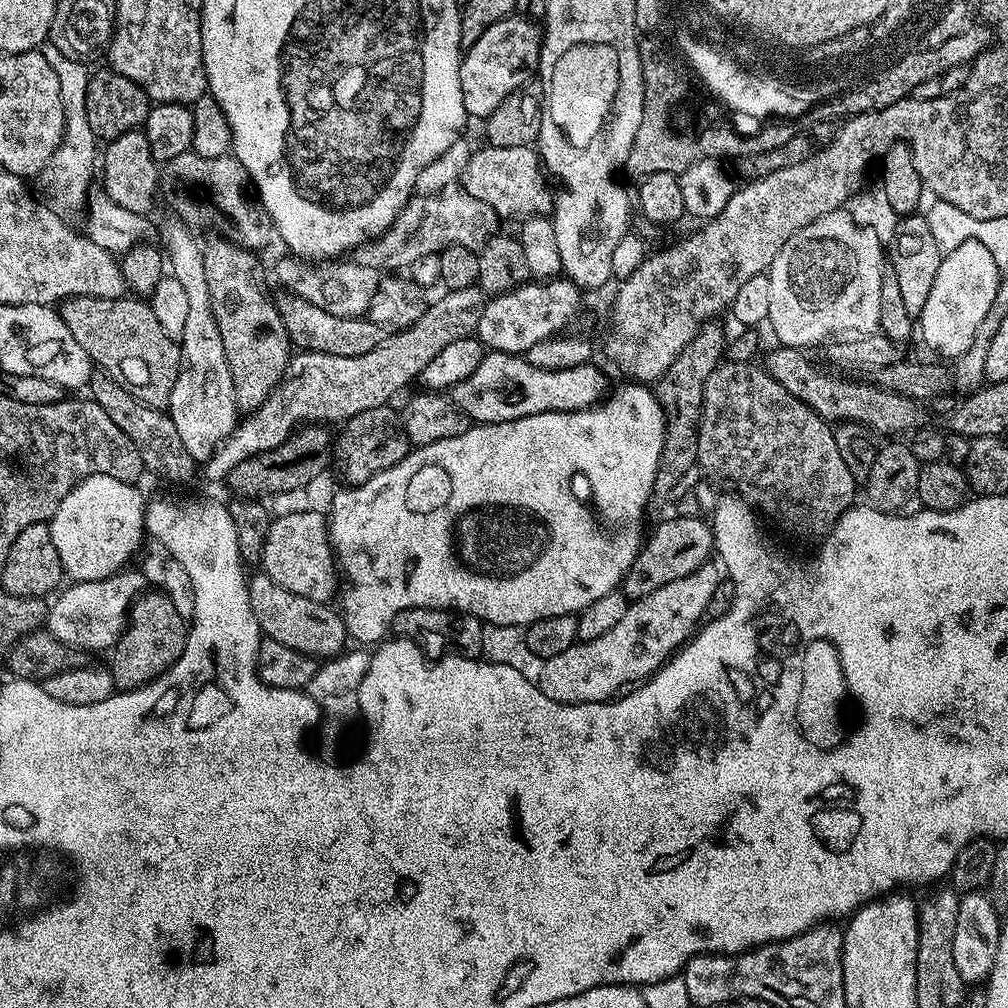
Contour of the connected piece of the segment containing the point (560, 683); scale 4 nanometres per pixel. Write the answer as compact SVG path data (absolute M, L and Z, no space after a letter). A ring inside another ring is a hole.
M709 562L694 570L694 574L686 574L686 578L678 578L678 582L669 582L667 586L662 586L662 590L646 594L646 598L631 601L622 622L617 622L607 634L601 634L593 640L581 640L572 644L570 650L562 650L562 654L554 654L554 658L544 661L539 681L542 694L563 704L598 704L613 699L629 686L647 680L652 673L668 663L674 653L683 648L697 631L698 625L704 620L706 602L710 602L720 579L721 569Z

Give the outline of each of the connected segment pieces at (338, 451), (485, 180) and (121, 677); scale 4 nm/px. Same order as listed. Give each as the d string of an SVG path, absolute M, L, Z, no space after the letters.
M383 404L377 408L362 410L362 414L354 414L343 421L344 428L334 440L334 464L340 467L344 475L343 483L348 486L365 484L374 474L382 470L390 470L398 462L402 462L409 454L408 435L400 422L400 413L394 407Z
M532 146L477 147L466 162L462 177L463 191L486 202L496 211L497 217L520 216L527 218L537 214L548 214L554 208L554 192L548 189L549 177L542 167L537 149Z
M163 590L145 591L133 600L132 608L128 612L128 627L110 649L113 685L117 689L127 690L141 688L142 685L157 680L182 654L188 641L188 630L189 625L185 618L178 614Z

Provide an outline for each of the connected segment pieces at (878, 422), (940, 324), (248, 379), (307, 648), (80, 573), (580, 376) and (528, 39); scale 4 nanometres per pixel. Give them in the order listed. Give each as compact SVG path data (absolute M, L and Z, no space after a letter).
M776 346L776 349L762 360L762 366L782 386L786 386L786 390L790 390L794 398L813 408L822 419L829 422L862 424L880 438L896 438L900 436L899 432L908 434L925 427L926 412L917 401L908 396L899 396L896 392L887 392L875 382L867 384L864 380L847 380L844 376L823 372L804 356L807 355L799 348Z
M962 242L962 246L947 252L941 259L934 286L930 286L930 295L918 317L925 346L940 356L957 358L965 354L975 340L978 326L994 306L1001 277L1002 265L996 260L996 253L982 246L982 242Z
M228 240L203 241L204 269L206 286L210 286L214 322L218 322L218 334L222 334L222 350L226 350L226 362L230 366L230 378L234 382L236 407L241 413L247 414L254 411L280 385L290 359L290 341L280 317L280 309L264 289L264 272L256 257L259 255L251 248L243 248L241 244Z
M262 570L257 571L257 576L248 576L248 593L254 618L258 618L258 626L267 639L282 642L282 646L290 646L290 650L317 658L331 658L345 651L347 644L344 643L349 643L350 637L344 617L335 607L302 598L302 594L294 594L278 586Z
M91 476L62 498L50 527L69 581L104 580L121 571L127 565L124 563L139 550L140 539L146 536L146 496L138 489L136 484L118 482L118 478Z
M489 351L478 370L452 387L450 395L469 421L476 424L510 422L543 412L573 412L591 408L605 399L608 380L596 367L595 363L590 363L572 366L570 370L546 370L539 363L532 361L531 364L523 355Z
M520 14L494 22L478 42L467 45L460 62L462 102L469 117L487 118L512 92L519 92L528 79L537 75L540 67L542 32L531 19Z

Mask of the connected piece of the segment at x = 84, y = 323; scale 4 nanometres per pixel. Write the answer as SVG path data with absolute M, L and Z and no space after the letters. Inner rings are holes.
M70 296L59 305L58 311L70 334L74 334L74 342L86 350L99 371L121 384L146 406L167 409L174 382L182 367L180 345L166 334L166 330L162 330L147 299L128 299Z

